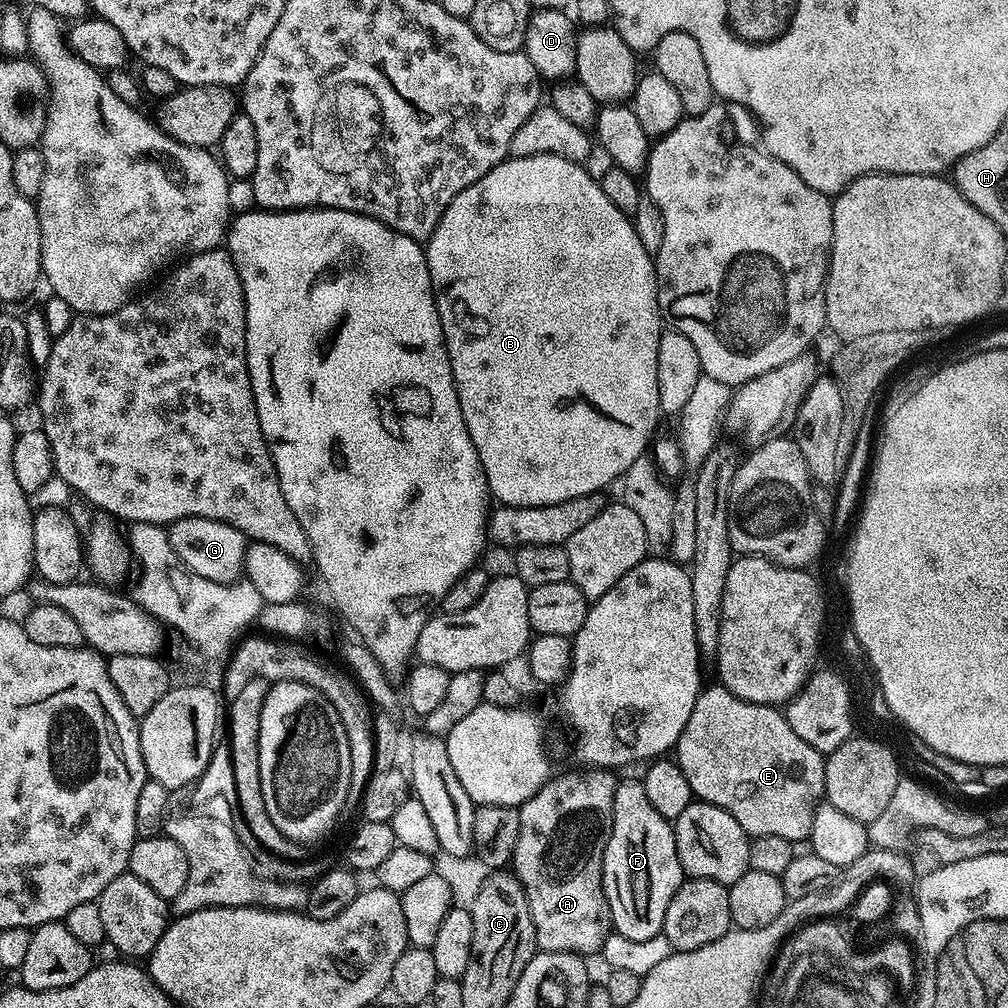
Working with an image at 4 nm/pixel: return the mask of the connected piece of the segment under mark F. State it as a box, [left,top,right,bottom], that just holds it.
[604,779,686,942]

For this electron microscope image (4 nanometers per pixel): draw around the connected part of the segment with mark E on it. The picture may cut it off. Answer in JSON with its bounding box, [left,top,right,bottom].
[674,684,825,842]

